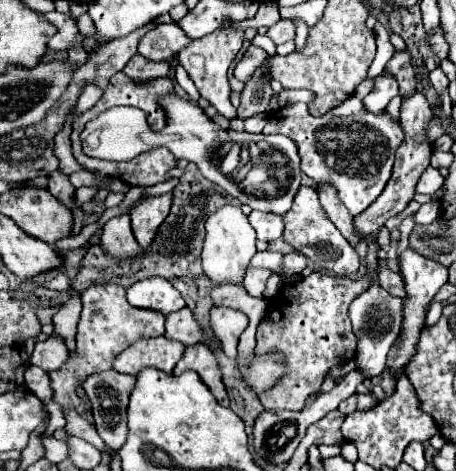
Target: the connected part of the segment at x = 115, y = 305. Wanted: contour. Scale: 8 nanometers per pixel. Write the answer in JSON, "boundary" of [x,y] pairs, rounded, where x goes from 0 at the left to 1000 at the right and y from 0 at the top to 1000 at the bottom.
{"boundary":[[[200,605],[200,614],[182,618],[178,626],[178,673],[169,690],[169,745],[164,754],[151,754],[151,766],[143,771],[138,783],[125,792],[112,792],[112,822],[121,830],[121,851],[134,856],[138,868],[160,860],[195,898],[204,890],[191,881],[182,856],[173,851],[164,822],[169,813],[182,813],[191,796],[230,788],[248,775],[248,762],[279,741],[292,724],[314,720],[314,715],[349,715],[362,707],[362,673],[357,665],[331,665],[327,656],[296,656],[279,643],[274,635],[274,609],[265,605]]]}

